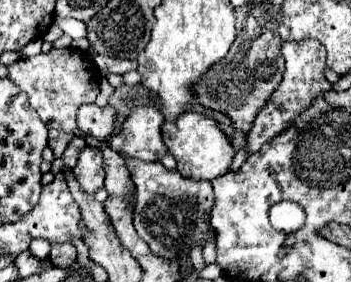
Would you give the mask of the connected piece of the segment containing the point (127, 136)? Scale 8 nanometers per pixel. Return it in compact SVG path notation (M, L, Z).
M142 93L124 95L122 101L130 107L130 115L122 123L122 131L110 137L110 147L142 161L158 161L166 153L162 143L164 117Z

